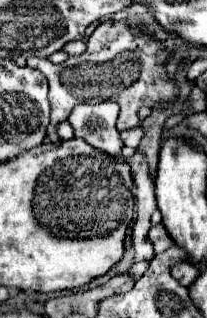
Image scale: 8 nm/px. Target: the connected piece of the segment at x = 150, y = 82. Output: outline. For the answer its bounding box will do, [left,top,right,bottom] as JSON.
[28,19,178,143]

